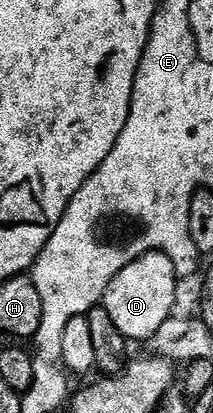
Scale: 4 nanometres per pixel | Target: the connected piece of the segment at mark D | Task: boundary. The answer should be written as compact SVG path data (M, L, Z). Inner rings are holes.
M148 252L134 262L130 262L130 266L122 269L108 283L108 289L104 292L102 309L128 342L133 342L133 340L151 341L158 326L162 326L162 322L166 322L173 315L172 307L176 304L176 280L178 281L178 273L176 267L172 265L171 258L161 252Z

